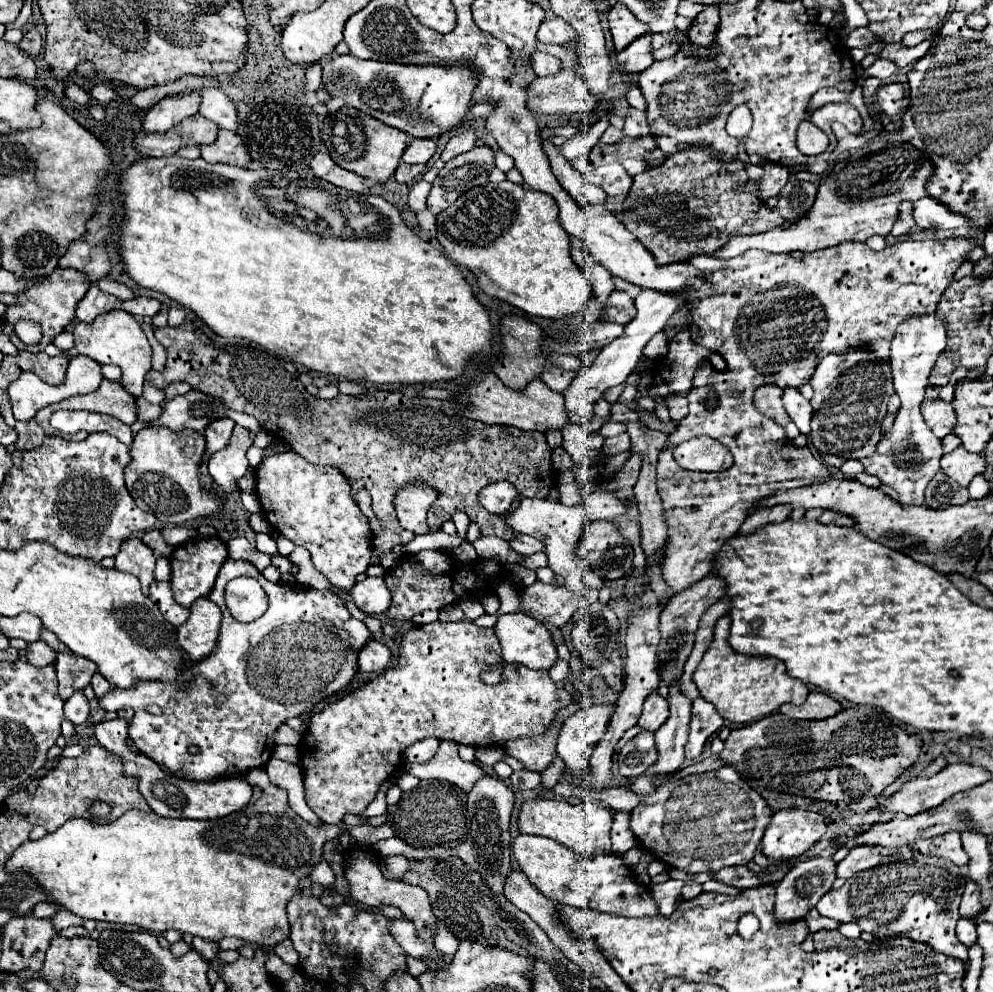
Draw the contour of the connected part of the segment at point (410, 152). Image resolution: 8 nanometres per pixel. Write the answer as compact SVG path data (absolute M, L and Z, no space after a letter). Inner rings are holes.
M413 138L409 140L405 152L403 152L403 162L407 164L417 164L417 162L429 162L429 158L435 154L435 140L425 140L425 138Z

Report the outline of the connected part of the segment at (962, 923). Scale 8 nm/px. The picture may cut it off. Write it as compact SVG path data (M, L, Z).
M961 918L957 922L957 938L961 940L961 944L971 948L977 942L977 926L975 926L975 922L967 920L967 918Z

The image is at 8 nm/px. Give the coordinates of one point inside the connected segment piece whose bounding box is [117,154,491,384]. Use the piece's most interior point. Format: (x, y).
(390, 309)

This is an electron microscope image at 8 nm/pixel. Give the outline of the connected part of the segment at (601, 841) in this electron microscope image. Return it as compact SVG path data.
M527 800L521 808L519 814L519 830L523 834L535 834L535 836L545 836L551 840L557 840L559 844L565 844L569 850L583 854L583 856L593 856L593 854L609 854L611 852L611 822L613 822L613 812L607 804L603 802L581 802L577 806L565 802L565 800Z

